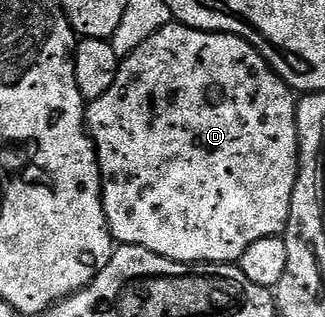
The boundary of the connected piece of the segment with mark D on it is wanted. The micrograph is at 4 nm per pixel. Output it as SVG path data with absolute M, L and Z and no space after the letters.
M173 23L150 35L142 47L121 60L118 75L114 83L110 83L110 91L91 102L86 109L86 128L92 142L96 144L96 158L100 164L100 193L104 197L104 214L113 242L146 247L146 251L154 251L154 255L162 255L184 265L226 265L239 262L246 247L258 243L258 239L281 236L290 215L290 199L294 195L294 183L298 179L300 166L297 100L297 94L269 67L267 59L249 41L232 33L206 33L203 29Z

